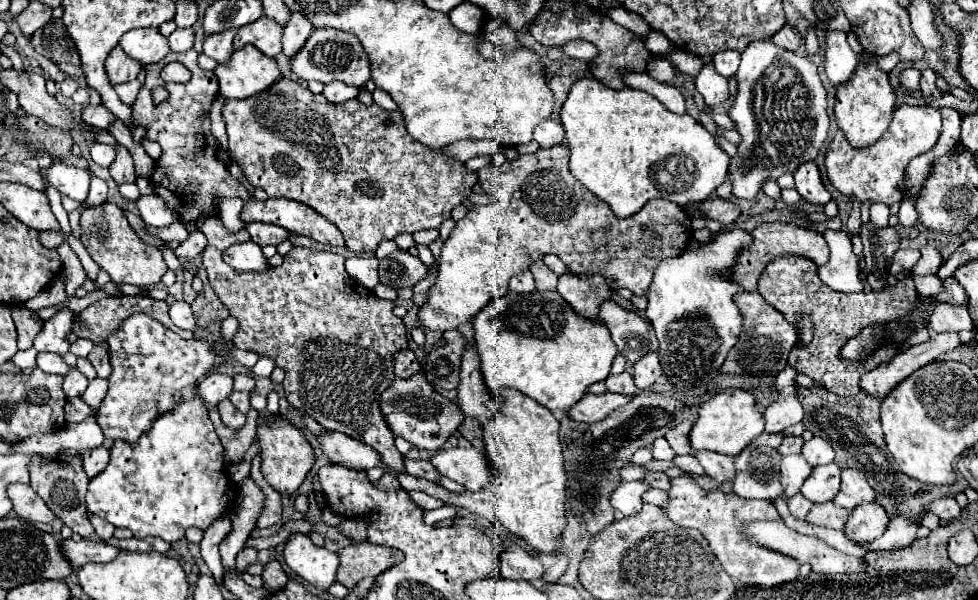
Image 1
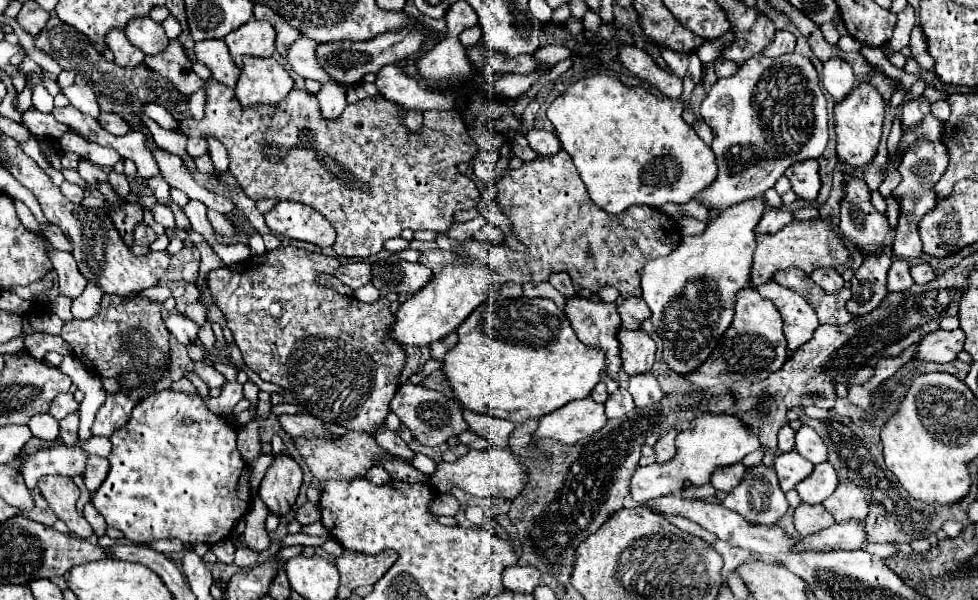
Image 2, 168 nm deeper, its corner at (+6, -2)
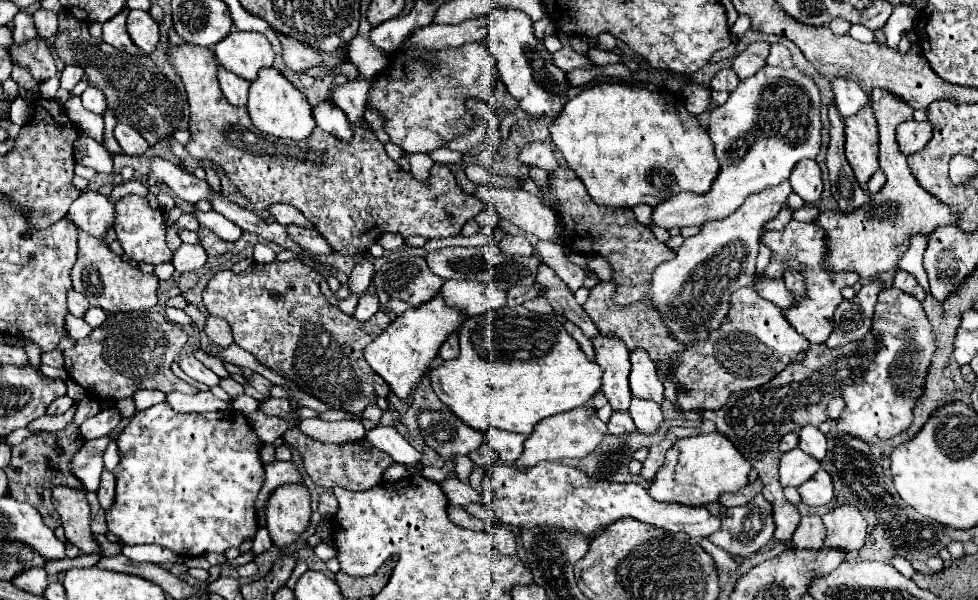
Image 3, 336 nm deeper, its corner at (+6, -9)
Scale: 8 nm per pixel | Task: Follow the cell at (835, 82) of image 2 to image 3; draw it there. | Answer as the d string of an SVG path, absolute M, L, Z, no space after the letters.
M835 78L835 80L831 80L831 88L833 88L835 104L843 118L857 114L861 108L865 108L869 104L869 96L861 90L859 84L853 84L851 80Z

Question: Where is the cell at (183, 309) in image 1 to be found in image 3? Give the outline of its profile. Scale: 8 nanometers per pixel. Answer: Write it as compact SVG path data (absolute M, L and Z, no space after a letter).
M183 354L183 356L179 358L179 366L181 366L181 370L183 370L187 376L191 376L193 380L197 380L197 382L201 382L201 384L207 384L209 388L219 384L219 376L213 374L213 372L211 372L207 366L203 366L199 360L195 360L193 354Z

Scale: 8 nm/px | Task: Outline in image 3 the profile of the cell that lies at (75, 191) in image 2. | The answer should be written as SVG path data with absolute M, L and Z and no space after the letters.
M85 190L71 204L67 218L83 232L103 238L115 226L115 202L97 190Z

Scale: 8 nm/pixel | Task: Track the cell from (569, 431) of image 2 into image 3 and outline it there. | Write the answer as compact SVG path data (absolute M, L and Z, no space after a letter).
M581 406L581 408L565 412L565 414L549 416L545 420L541 420L541 424L535 426L533 434L525 440L523 454L517 458L517 462L513 466L523 470L523 468L533 468L535 464L539 464L543 460L585 458L589 452L593 452L597 448L597 444L603 440L605 434L607 434L605 422L601 422L597 418L597 414L593 412L593 408L589 408L589 406Z

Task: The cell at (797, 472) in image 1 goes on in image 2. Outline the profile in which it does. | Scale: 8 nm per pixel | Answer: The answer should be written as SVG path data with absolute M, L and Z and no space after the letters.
M797 451L779 453L773 467L779 475L779 485L785 493L791 491L799 481L803 481L813 471L813 463L807 461L805 457L801 457Z

